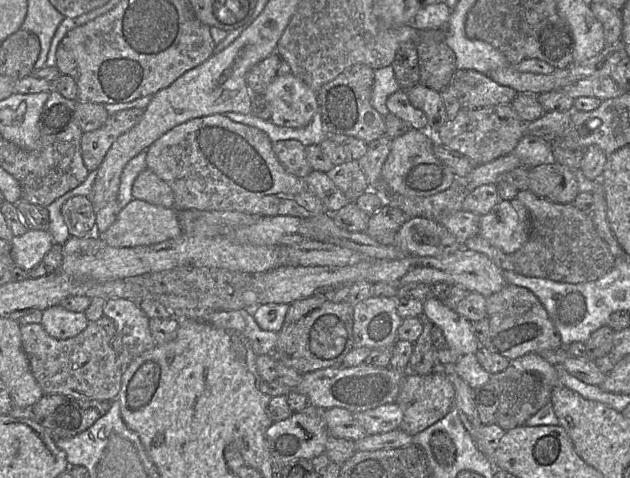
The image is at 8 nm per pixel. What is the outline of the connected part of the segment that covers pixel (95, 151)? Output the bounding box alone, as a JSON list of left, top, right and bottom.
[81,109,144,171]

